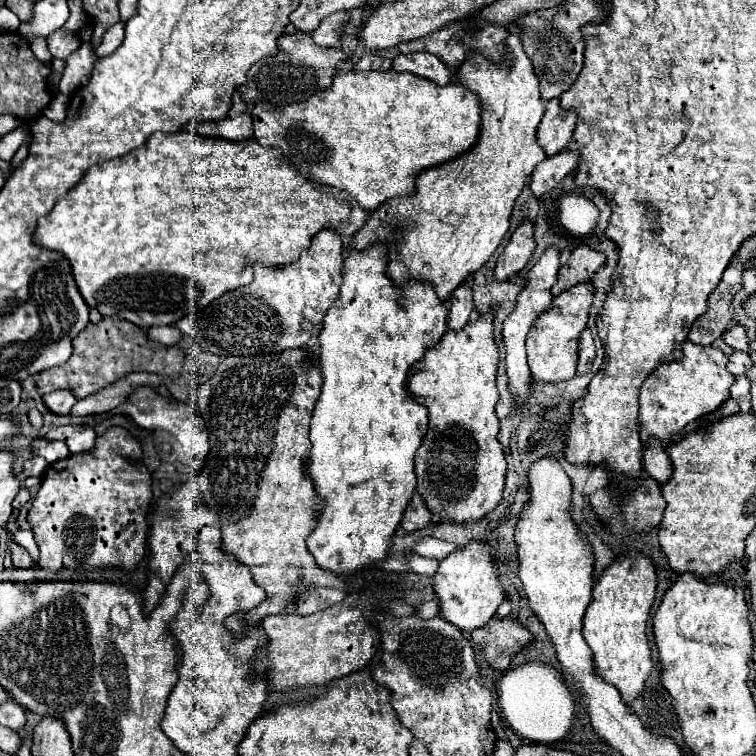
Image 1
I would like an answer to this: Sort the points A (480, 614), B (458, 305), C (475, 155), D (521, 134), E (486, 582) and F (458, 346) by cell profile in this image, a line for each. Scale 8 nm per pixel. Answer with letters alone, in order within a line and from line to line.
A E
B
C D
F

